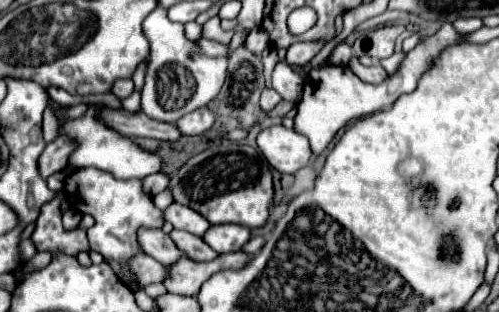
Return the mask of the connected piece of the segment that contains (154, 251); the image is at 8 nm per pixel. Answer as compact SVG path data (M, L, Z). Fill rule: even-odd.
M138 228L138 244L148 256L152 256L154 260L158 260L164 266L182 258L182 254L178 254L178 248L174 246L174 242L170 242L170 236L164 234L162 230Z

